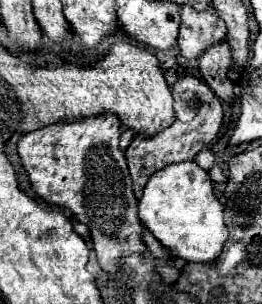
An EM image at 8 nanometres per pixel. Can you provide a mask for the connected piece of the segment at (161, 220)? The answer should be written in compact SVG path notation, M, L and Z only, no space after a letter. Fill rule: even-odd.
M195 162L171 164L153 174L139 200L139 216L163 246L185 262L213 264L229 236L223 222L223 206L213 194L213 182Z

